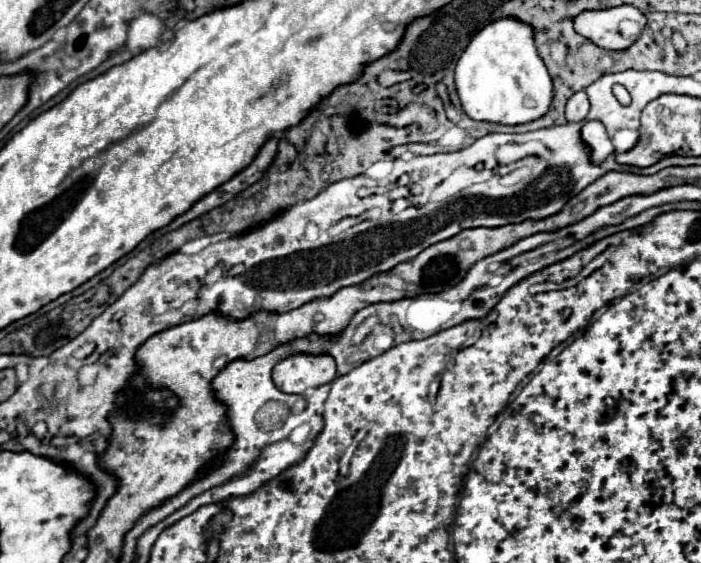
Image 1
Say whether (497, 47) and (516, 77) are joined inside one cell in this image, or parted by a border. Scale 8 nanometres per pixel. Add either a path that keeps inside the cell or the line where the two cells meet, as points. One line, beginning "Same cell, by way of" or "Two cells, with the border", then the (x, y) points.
Same cell, by way of (503, 62)

